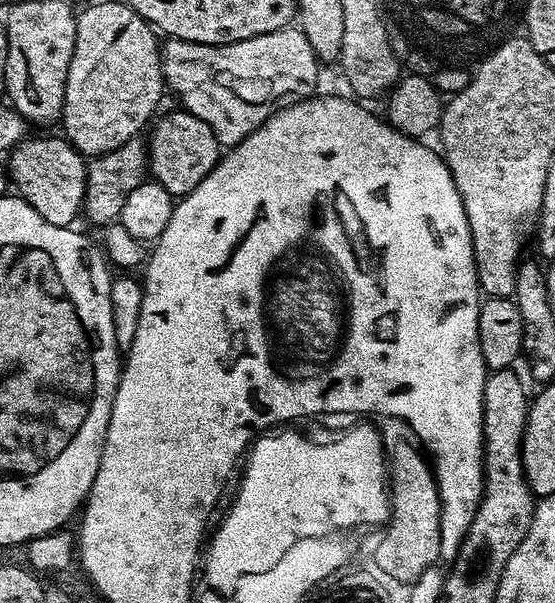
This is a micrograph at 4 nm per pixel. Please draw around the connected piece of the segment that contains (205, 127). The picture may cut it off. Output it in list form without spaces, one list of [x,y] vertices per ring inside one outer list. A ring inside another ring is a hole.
[[[172,109],[167,114],[161,114],[151,124],[151,131],[152,136],[146,139],[147,170],[151,178],[173,197],[189,195],[220,162],[222,146],[210,125],[185,109]]]

